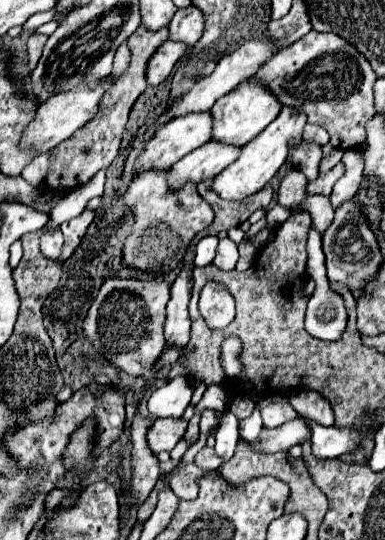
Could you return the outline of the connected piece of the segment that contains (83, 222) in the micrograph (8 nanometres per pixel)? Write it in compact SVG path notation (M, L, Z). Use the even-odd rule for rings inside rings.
M84 209L78 217L60 225L60 231L64 235L64 247L62 247L62 257L58 261L64 261L74 253L74 249L78 247L78 241L82 241L82 237L86 235L86 229L90 227L90 221L94 221L94 211Z

